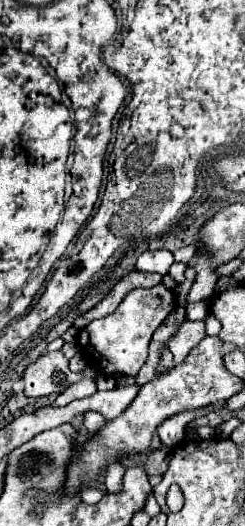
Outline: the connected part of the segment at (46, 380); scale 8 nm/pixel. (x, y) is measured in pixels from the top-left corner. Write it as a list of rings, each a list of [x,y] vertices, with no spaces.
[[[62,351],[46,353],[38,357],[24,371],[26,397],[46,397],[52,393],[62,393],[68,385],[80,381],[80,373],[72,373],[68,369],[68,359]]]

